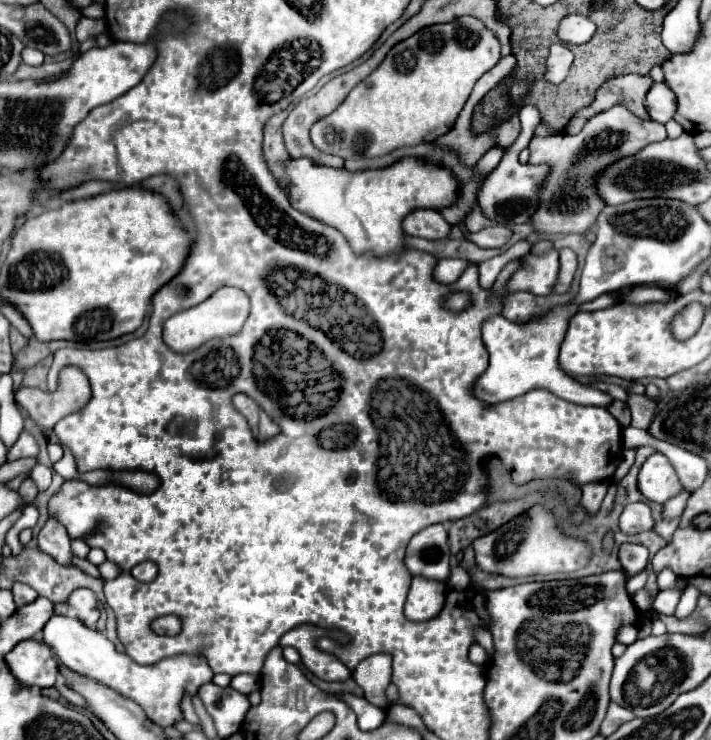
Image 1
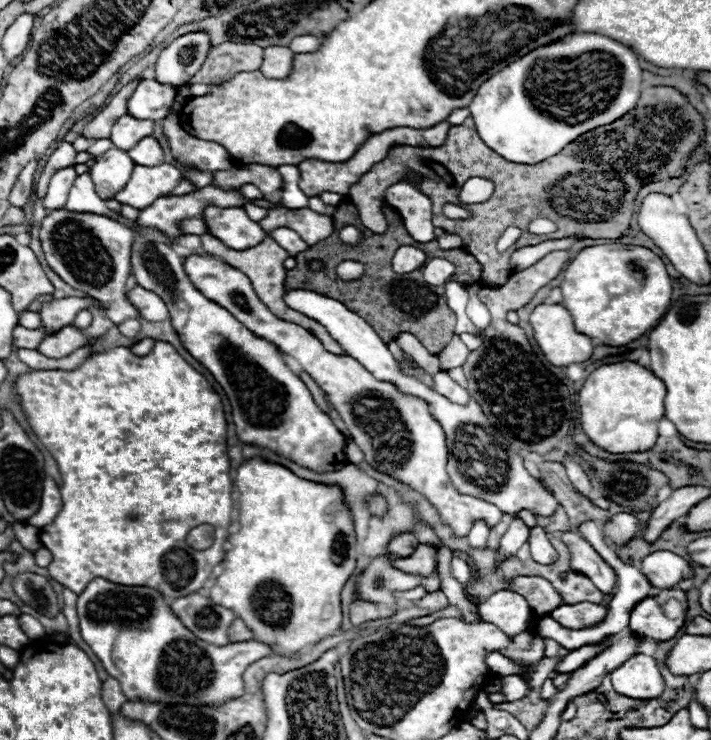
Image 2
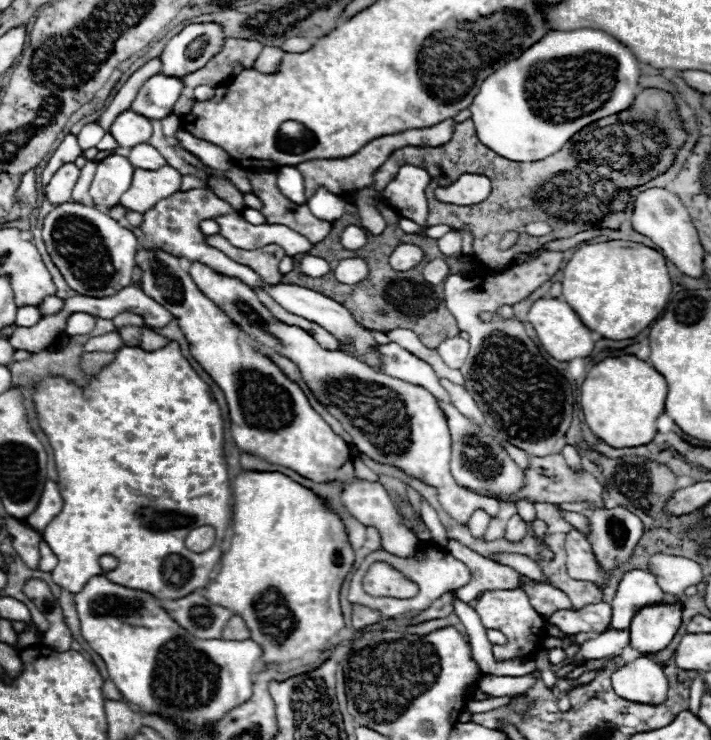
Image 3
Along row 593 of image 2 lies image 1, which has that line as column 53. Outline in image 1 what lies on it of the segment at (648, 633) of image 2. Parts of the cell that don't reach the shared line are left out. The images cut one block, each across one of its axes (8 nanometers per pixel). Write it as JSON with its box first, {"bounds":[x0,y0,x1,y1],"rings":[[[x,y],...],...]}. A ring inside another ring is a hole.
{"bounds":[6,640,58,688],"rings":[[[34,640],[18,642],[6,656],[6,666],[14,678],[26,686],[50,688],[58,676],[58,662],[52,658],[52,652],[46,644]]]}

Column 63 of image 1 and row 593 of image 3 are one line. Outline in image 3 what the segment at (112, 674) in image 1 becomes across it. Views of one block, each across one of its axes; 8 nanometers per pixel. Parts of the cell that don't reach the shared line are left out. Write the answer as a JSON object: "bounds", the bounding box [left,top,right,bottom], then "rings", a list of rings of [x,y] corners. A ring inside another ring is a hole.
{"bounds":[608,570,666,628],"rings":[[[648,570],[624,572],[612,604],[612,620],[608,628],[630,628],[632,616],[646,604],[666,602],[666,594],[656,584],[656,576]]]}

